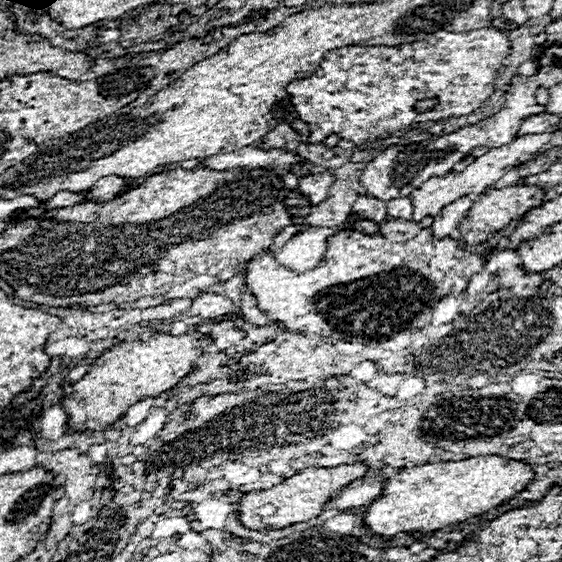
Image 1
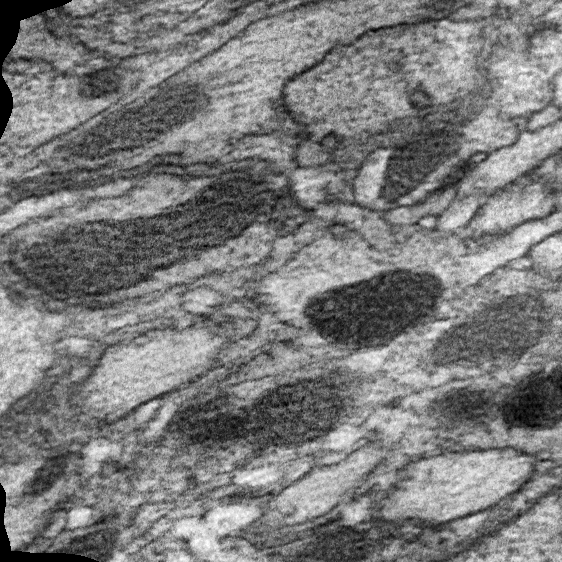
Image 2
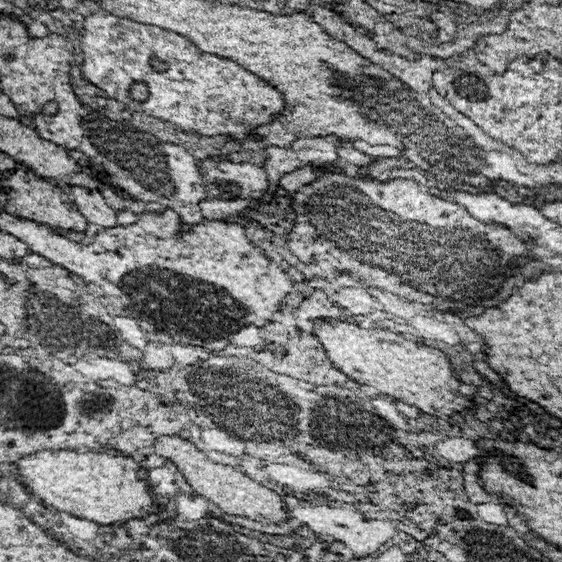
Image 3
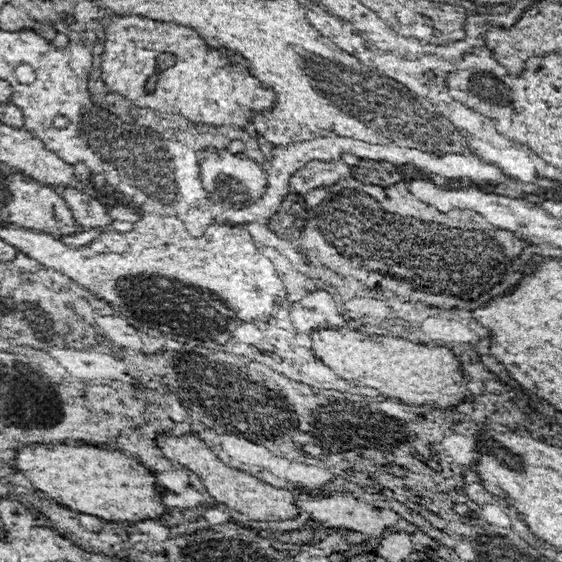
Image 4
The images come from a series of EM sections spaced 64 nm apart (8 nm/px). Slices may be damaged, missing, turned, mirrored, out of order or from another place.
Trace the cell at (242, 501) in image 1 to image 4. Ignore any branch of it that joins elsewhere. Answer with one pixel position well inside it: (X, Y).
(241, 491)

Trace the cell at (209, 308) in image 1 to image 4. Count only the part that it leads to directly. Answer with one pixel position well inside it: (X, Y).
(370, 313)

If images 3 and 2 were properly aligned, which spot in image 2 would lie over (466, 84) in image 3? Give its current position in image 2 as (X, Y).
(94, 84)

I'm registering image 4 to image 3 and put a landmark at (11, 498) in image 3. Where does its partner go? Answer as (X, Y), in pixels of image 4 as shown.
(14, 492)

